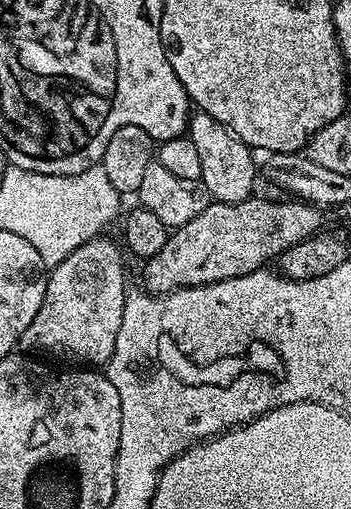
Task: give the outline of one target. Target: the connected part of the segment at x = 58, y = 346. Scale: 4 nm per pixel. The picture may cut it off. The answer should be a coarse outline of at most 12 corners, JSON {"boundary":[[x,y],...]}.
{"boundary":[[90,240],[49,269],[21,347],[110,361],[124,252]]}

